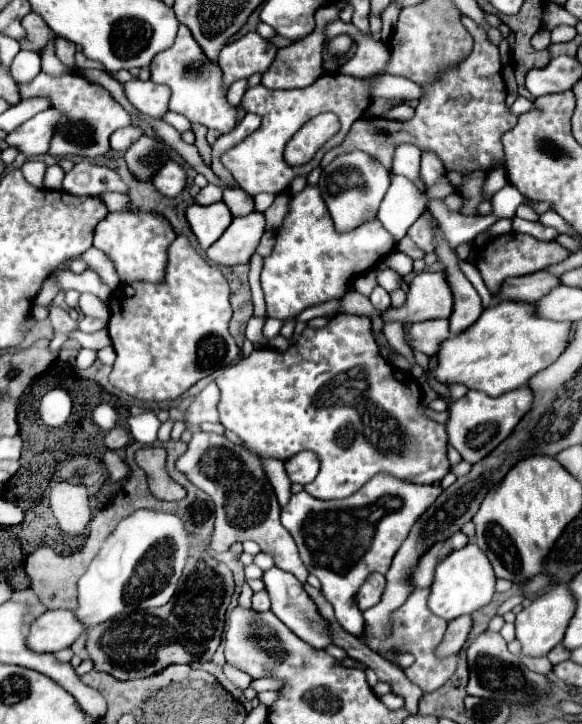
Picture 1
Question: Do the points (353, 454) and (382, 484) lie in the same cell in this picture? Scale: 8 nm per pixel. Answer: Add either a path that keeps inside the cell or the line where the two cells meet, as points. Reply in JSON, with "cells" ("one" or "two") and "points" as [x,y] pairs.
{"cells":"two","points":[[341,499],[350,497],[350,495],[359,491],[372,477],[382,473],[392,475],[392,477],[397,477],[402,481],[415,483]]}

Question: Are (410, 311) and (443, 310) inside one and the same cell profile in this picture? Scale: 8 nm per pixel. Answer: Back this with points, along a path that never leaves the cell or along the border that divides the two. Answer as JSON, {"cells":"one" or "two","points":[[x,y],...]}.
{"cells":"one","points":[[411,309]]}

